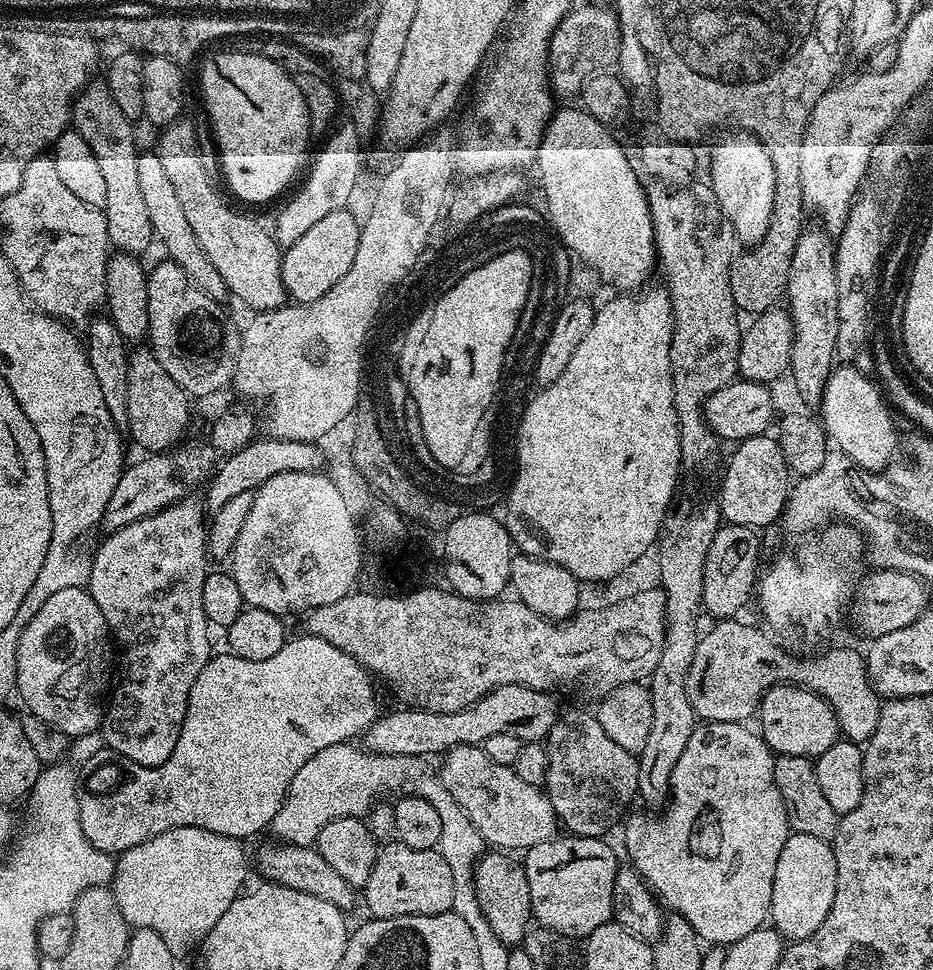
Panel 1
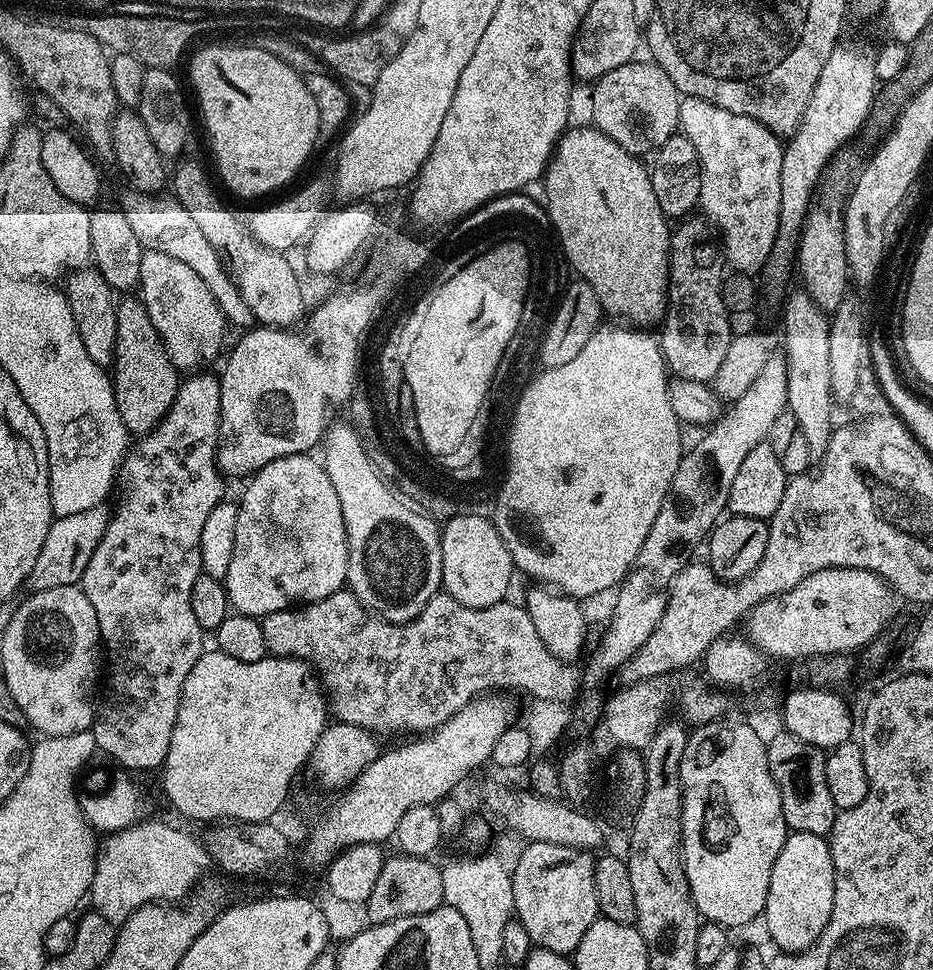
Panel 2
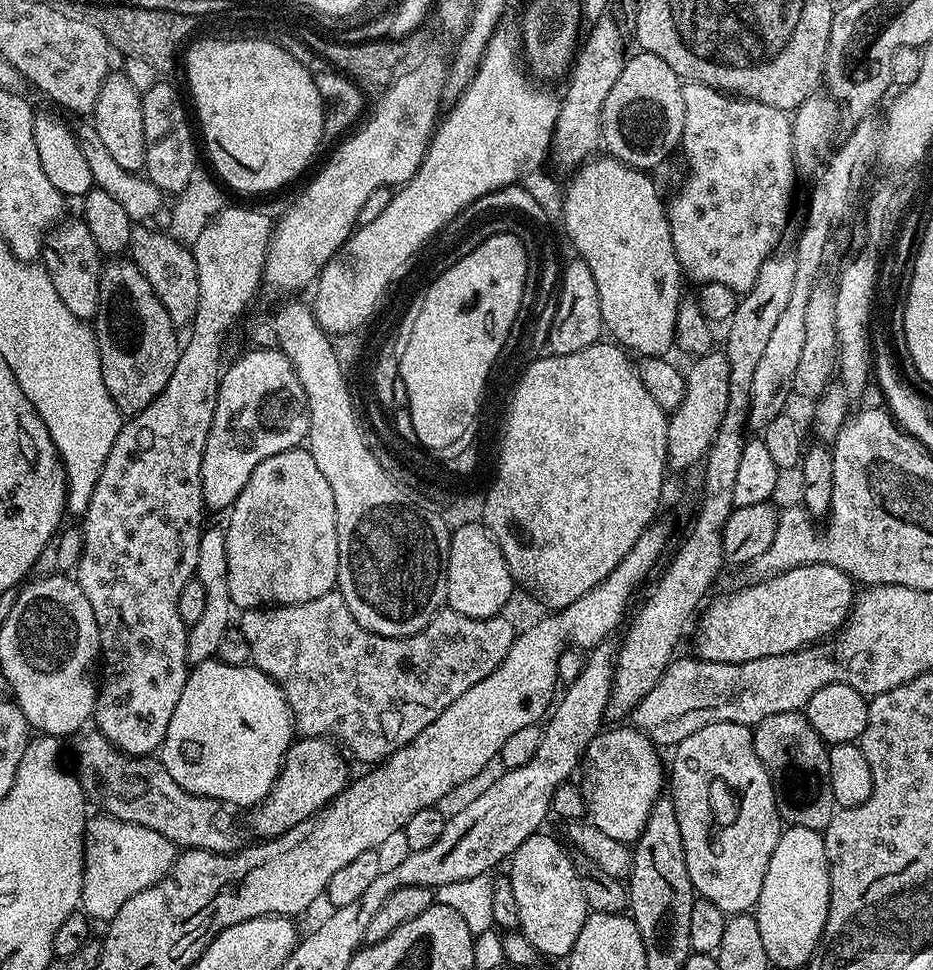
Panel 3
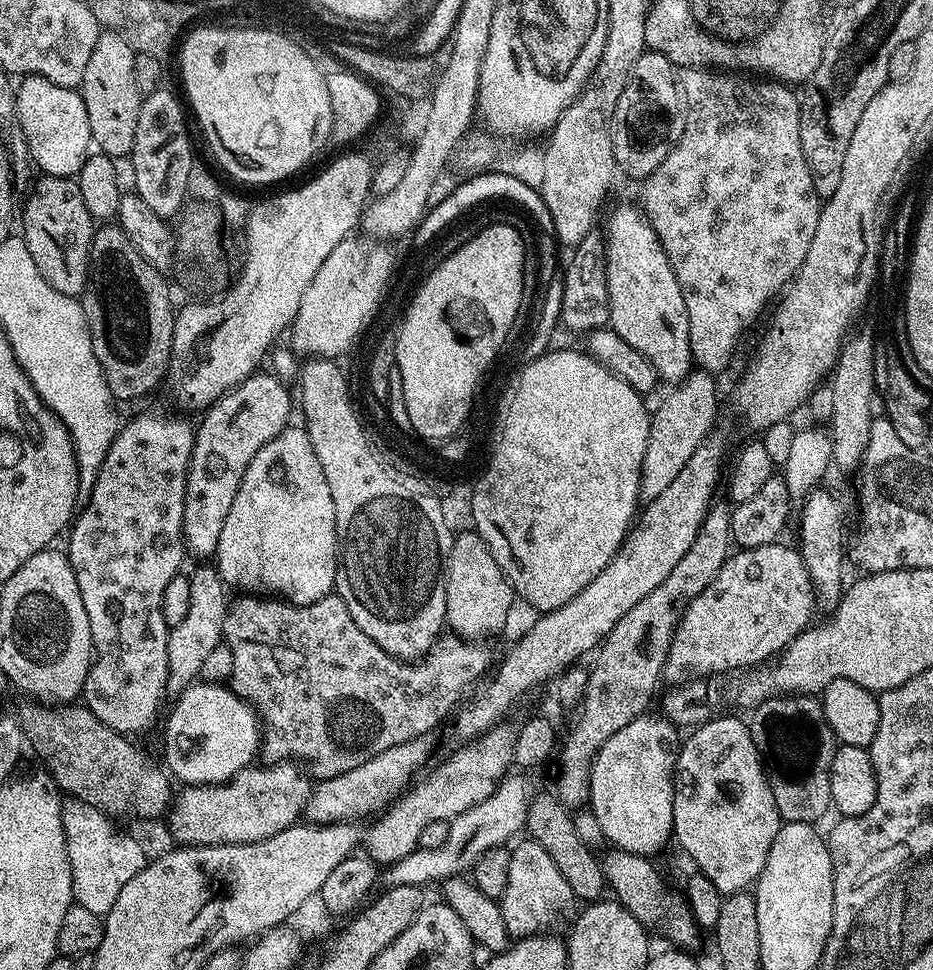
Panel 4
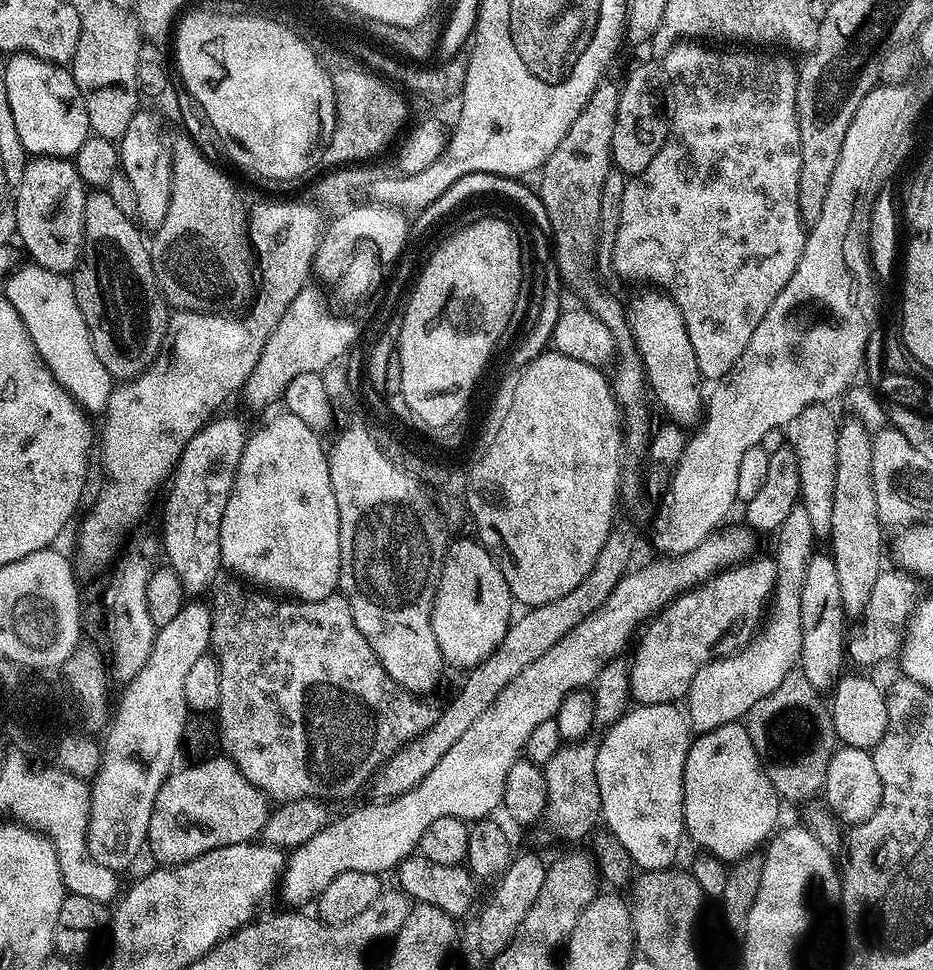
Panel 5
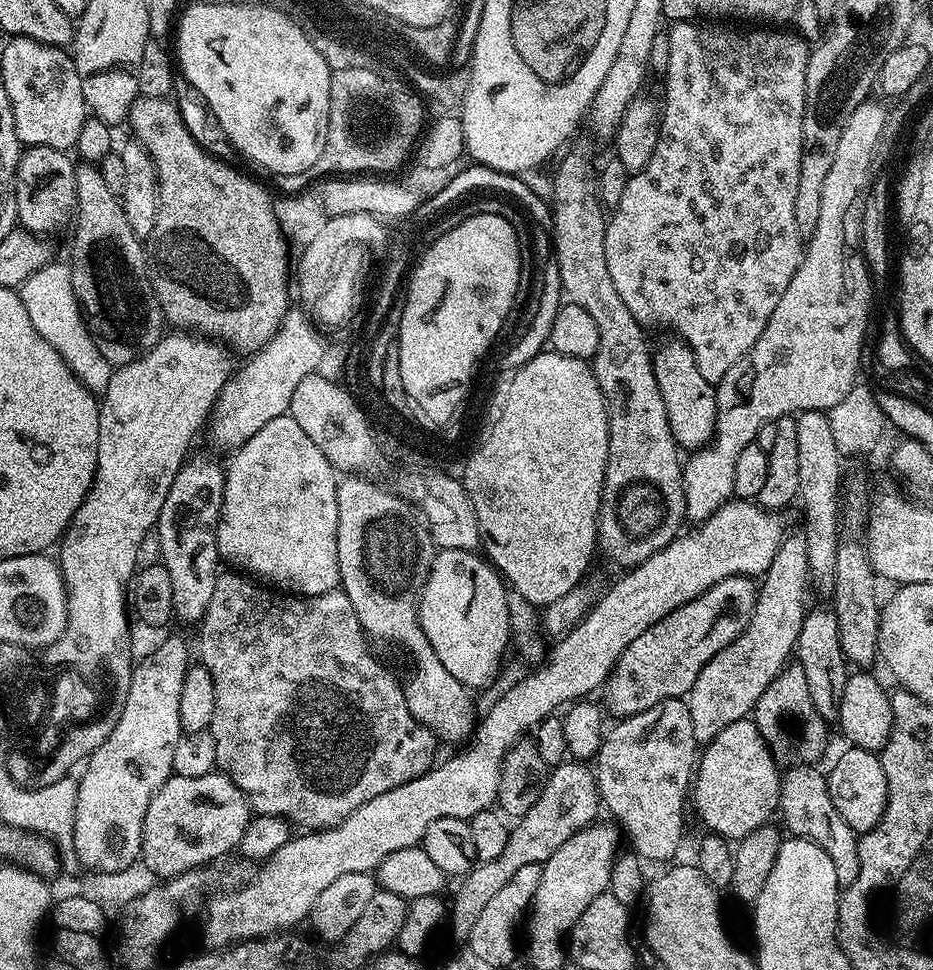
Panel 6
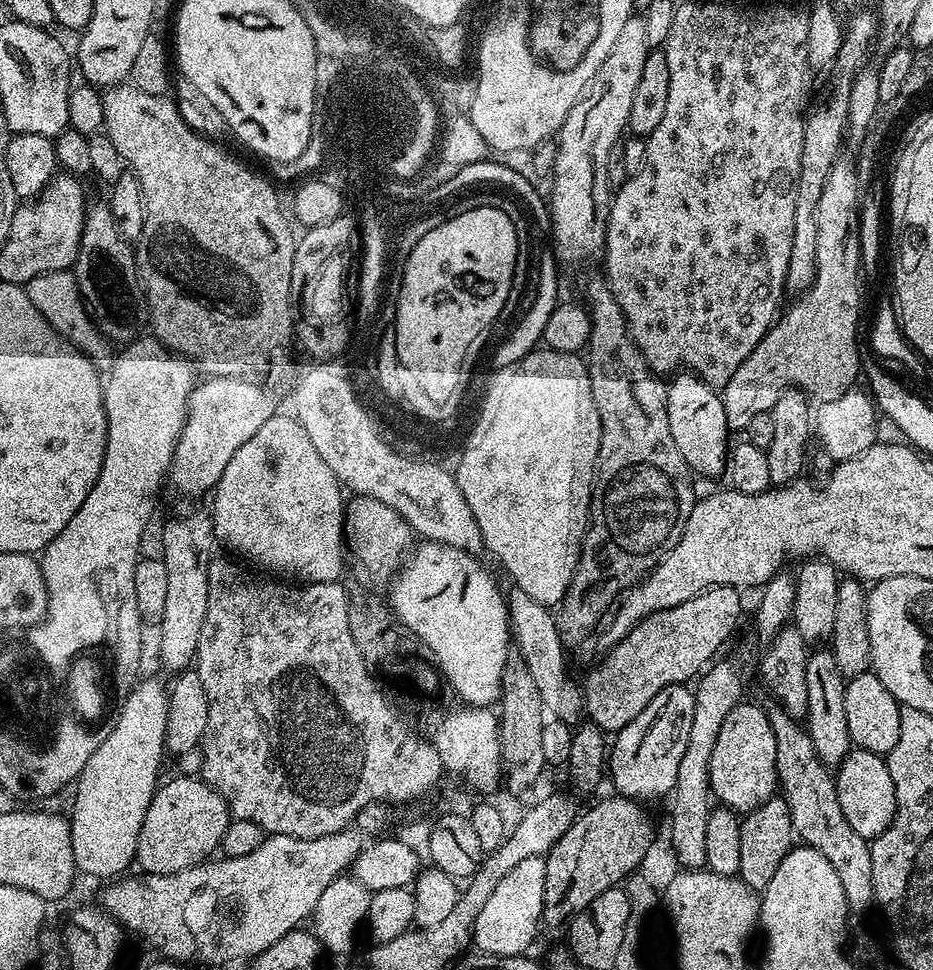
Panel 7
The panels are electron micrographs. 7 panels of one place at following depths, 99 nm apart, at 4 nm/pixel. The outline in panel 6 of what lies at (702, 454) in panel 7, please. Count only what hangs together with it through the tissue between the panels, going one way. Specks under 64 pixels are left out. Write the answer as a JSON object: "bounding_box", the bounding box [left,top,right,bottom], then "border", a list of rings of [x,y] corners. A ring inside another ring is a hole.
{"bounding_box":[652,338,716,450],"border":[[[672,338],[669,344],[655,349],[652,369],[677,445],[684,450],[699,450],[705,444],[711,444],[716,434],[716,390],[706,378],[702,378],[702,370],[698,370],[698,362],[688,345],[679,338]]]}

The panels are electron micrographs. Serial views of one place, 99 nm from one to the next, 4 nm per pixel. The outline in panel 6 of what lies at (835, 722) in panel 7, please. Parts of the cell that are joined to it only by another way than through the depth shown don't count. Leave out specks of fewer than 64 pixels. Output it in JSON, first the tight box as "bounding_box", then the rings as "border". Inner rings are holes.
{"bounding_box":[794,606,850,722],"border":[[[824,606],[817,612],[809,611],[805,615],[802,630],[796,639],[794,656],[806,673],[806,683],[810,686],[810,702],[814,702],[814,710],[826,722],[835,721],[840,707],[840,693],[844,691],[850,675],[850,665],[844,658],[836,614],[831,607]]]}

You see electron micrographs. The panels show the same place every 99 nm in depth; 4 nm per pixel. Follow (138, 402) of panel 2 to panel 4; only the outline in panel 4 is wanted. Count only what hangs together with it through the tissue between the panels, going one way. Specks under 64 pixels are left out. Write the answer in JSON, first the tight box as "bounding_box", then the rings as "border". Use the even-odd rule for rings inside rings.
{"bounding_box":[82,223,176,401],"border":[[[105,223],[93,231],[92,249],[88,255],[88,286],[84,289],[82,303],[94,354],[117,401],[140,400],[150,395],[159,384],[161,387],[165,383],[168,364],[172,361],[176,312],[172,308],[172,296],[168,293],[164,276],[161,269],[150,266],[150,262],[134,250],[134,242],[130,242],[130,238],[126,238],[124,231],[115,223]]]}

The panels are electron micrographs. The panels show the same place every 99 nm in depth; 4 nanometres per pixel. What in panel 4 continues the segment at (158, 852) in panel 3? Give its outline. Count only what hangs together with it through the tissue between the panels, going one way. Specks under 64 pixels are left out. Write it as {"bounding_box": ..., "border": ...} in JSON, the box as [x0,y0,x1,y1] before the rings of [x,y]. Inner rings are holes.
{"bounding_box":[63,798,146,917],"border":[[[71,798],[63,801],[66,850],[72,871],[72,898],[90,914],[105,917],[114,906],[122,886],[143,870],[146,863],[144,848],[132,836],[119,832],[113,821],[94,806]]]}

